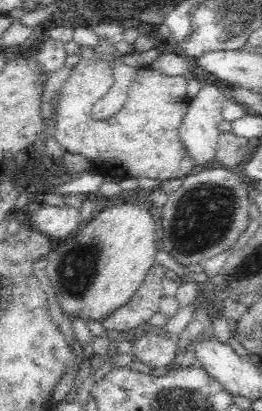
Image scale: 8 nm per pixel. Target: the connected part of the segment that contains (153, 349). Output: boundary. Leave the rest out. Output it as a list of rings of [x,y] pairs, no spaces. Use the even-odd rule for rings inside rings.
[[[152,332],[137,336],[130,353],[134,355],[135,360],[159,368],[171,363],[177,356],[177,352],[178,348],[175,341]]]

